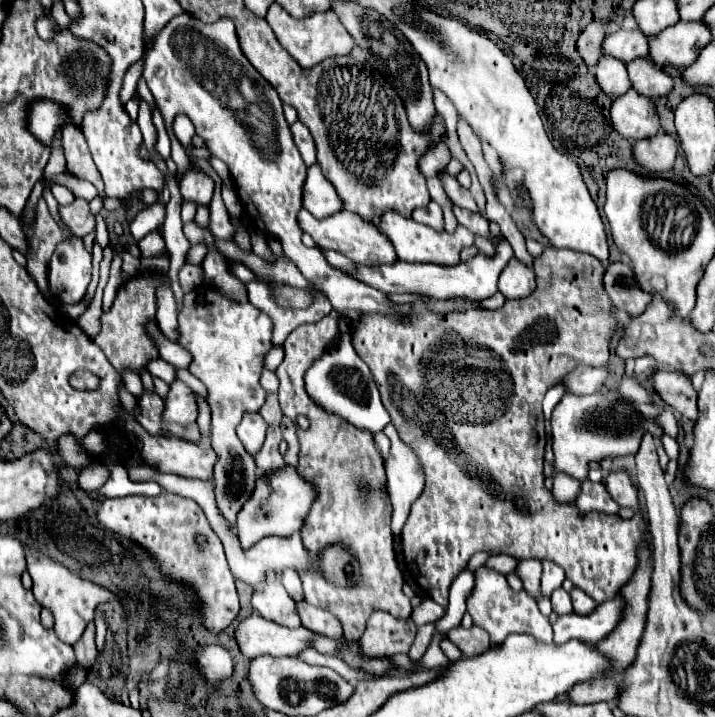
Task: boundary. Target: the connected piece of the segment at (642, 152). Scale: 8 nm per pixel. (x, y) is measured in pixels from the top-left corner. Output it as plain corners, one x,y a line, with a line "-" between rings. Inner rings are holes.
660,132
652,138
642,138
634,144
634,158
642,164
650,174
658,174
662,170
670,170
678,156
678,140
668,134

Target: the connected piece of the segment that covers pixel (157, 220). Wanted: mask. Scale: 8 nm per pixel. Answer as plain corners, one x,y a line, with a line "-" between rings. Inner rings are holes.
156,202
134,218
134,222
130,224
130,232
132,232
134,240
140,242
148,232
158,228
158,224
162,224
162,222
164,222
164,204

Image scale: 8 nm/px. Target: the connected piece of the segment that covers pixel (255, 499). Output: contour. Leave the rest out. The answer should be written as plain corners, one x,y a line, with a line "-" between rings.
286,464
284,468
278,468
270,476
262,476
256,480
256,488
246,500
246,504
240,508
236,518
236,530
238,538
244,548
254,546
262,536
290,536
294,532
300,532
306,514
312,508
312,502
316,500
318,492
314,490
314,484
308,482
298,474
296,466

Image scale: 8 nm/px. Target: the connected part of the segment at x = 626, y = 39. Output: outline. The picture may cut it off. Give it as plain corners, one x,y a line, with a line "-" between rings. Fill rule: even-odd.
616,30
606,36
604,40
604,54
610,54
622,62
630,62
638,56
648,56
650,46
648,46
648,36
640,30

